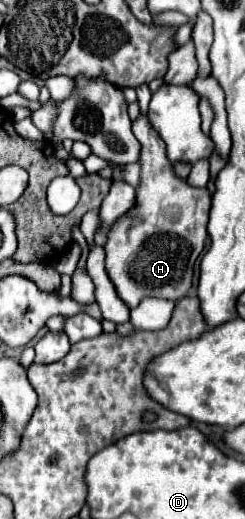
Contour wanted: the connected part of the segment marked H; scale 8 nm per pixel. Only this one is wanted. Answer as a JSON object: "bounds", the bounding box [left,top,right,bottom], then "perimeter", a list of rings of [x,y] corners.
{"bounds":[105,115,211,309],"perimeter":[[[139,115],[133,121],[133,133],[143,147],[137,203],[111,227],[105,245],[107,275],[129,309],[135,309],[143,297],[165,297],[173,301],[185,297],[191,289],[193,265],[205,247],[207,215],[211,207],[207,189],[189,187],[185,179],[173,173],[165,155],[165,143],[157,131],[153,131],[147,115]]]}

